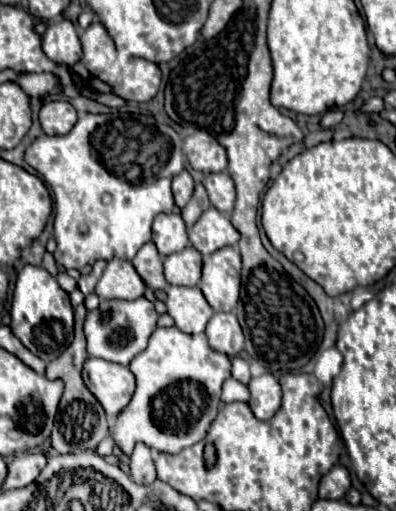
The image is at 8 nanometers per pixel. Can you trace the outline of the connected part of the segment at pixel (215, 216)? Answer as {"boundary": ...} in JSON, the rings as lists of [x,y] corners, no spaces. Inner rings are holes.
{"boundary":[[[217,208],[203,212],[187,234],[193,248],[201,254],[213,254],[223,246],[235,246],[239,240],[239,232],[233,228],[229,216],[217,212]]]}

